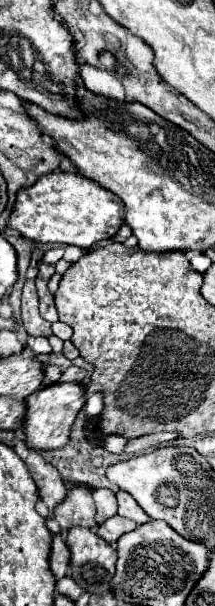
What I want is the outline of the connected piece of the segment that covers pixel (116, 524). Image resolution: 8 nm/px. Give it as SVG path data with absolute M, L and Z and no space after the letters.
M114 515L114 517L110 517L110 519L106 519L100 527L98 527L98 535L104 539L104 541L108 541L108 543L116 543L124 533L130 533L130 531L134 531L138 525L134 523L134 521L128 521L128 519L124 519L124 517L120 517L120 515Z

